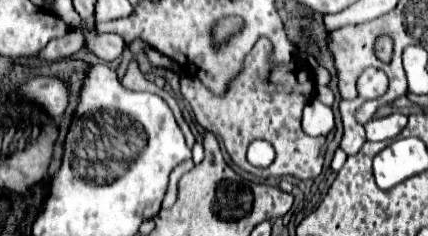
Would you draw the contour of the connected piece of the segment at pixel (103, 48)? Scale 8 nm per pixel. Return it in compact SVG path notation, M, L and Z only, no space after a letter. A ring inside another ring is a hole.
M94 30L94 32L90 34L90 38L86 40L86 46L88 46L98 58L102 58L104 62L116 60L116 58L122 54L122 50L126 48L126 44L120 40L120 36L116 36L116 34L102 34L102 36L98 36L96 30Z

